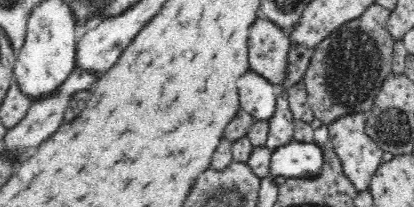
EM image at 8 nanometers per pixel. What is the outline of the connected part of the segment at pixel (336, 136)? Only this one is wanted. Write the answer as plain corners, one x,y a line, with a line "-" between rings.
355,113
341,116
341,118
333,120
328,125
328,136
339,157
343,173
358,191
367,191
369,189
373,174
376,173
377,168
383,162
381,158
383,158
385,151
377,142
365,134
365,122
367,122
367,117
365,117
364,113

